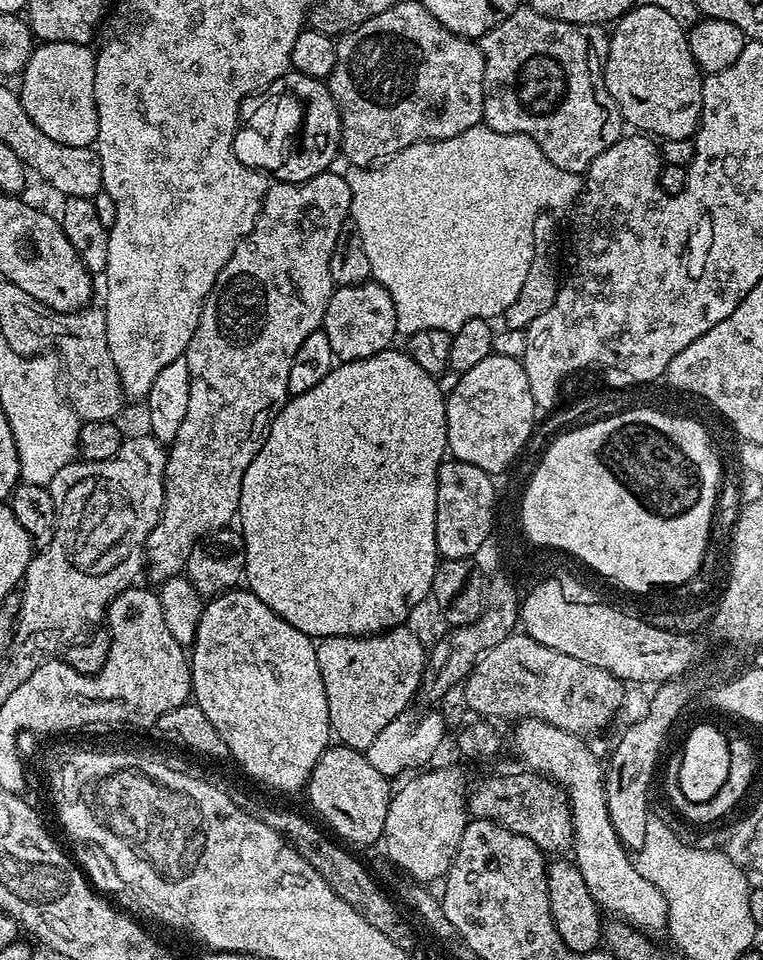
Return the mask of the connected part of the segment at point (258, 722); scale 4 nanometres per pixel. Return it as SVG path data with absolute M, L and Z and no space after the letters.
M233 590L224 592L220 596L213 596L205 603L200 611L200 621L196 623L196 639L190 645L190 667L192 669L192 695L191 699L200 707L202 714L210 718L214 730L222 734L222 742L226 742L228 755L234 761L240 763L240 768L248 776L253 776L260 784L268 788L277 788L280 792L296 792L307 785L310 774L323 754L324 749L330 744L330 729L328 726L328 703L326 702L326 686L322 686L322 674L318 670L318 658L316 657L316 644L313 637L302 634L290 622L286 622L266 602L262 602L252 591Z

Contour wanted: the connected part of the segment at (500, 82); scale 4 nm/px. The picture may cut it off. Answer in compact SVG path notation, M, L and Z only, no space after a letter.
M521 6L498 26L479 37L484 51L484 119L483 123L502 134L521 132L534 142L558 166L567 172L587 173L588 167L614 142L618 142L626 125L620 117L610 90L604 81L604 59L608 57L609 33L598 24L571 24L552 20Z

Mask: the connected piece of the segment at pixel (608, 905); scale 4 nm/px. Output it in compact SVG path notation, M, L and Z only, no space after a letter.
M522 720L515 725L516 733L512 736L512 744L516 747L516 752L520 755L520 760L525 769L529 772L537 772L540 776L547 776L548 779L556 781L557 784L563 788L564 792L568 795L568 805L572 811L572 847L570 849L571 855L574 857L574 863L576 869L582 874L582 878L586 878L586 886L590 886L590 894L596 900L596 903L600 905L601 909L605 913L609 912L609 917L616 918L629 923L634 928L639 928L641 932L645 934L656 934L652 932L663 933L668 927L668 907L666 906L666 898L662 898L662 890L658 890L658 886L654 886L654 882L646 882L646 878L642 878L642 874L637 870L634 863L633 857L630 855L629 849L625 848L623 844L620 843L618 834L614 830L614 826L610 822L610 810L606 806L606 790L604 789L606 783L606 768L590 749L587 748L585 741L581 737L575 736L572 732L567 732L566 730L558 730L558 726L550 726L546 722L541 720Z

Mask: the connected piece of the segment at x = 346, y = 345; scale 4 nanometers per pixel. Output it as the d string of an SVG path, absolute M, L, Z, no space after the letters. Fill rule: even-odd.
M369 282L366 284L355 284L354 286L339 286L333 291L330 302L326 306L322 331L326 338L330 338L330 350L337 361L365 360L379 352L385 352L393 347L392 339L398 336L396 331L396 315L394 314L394 302L390 294L381 284Z

